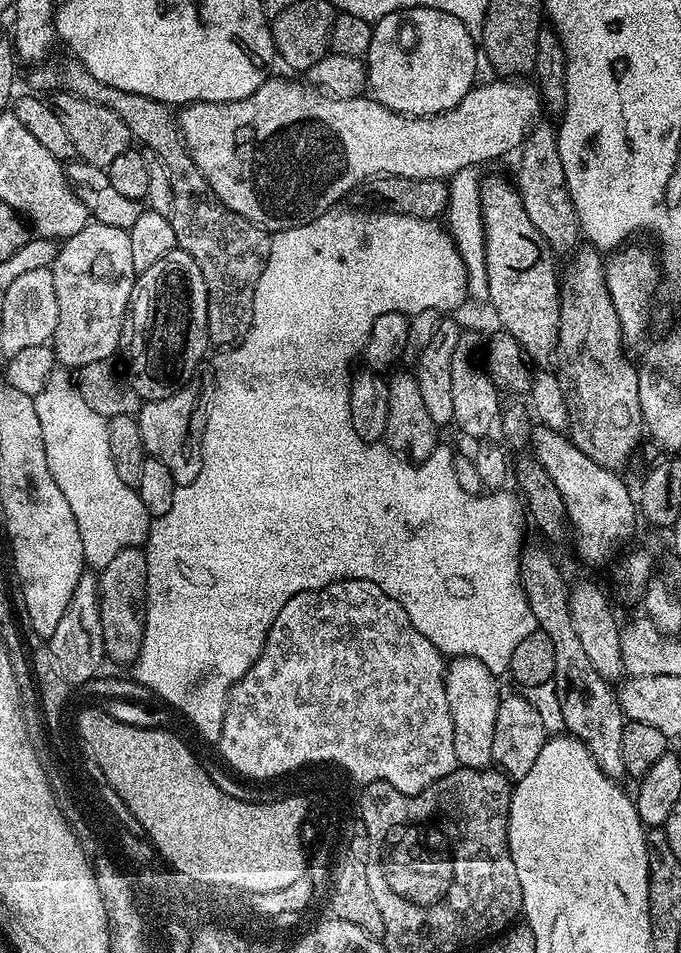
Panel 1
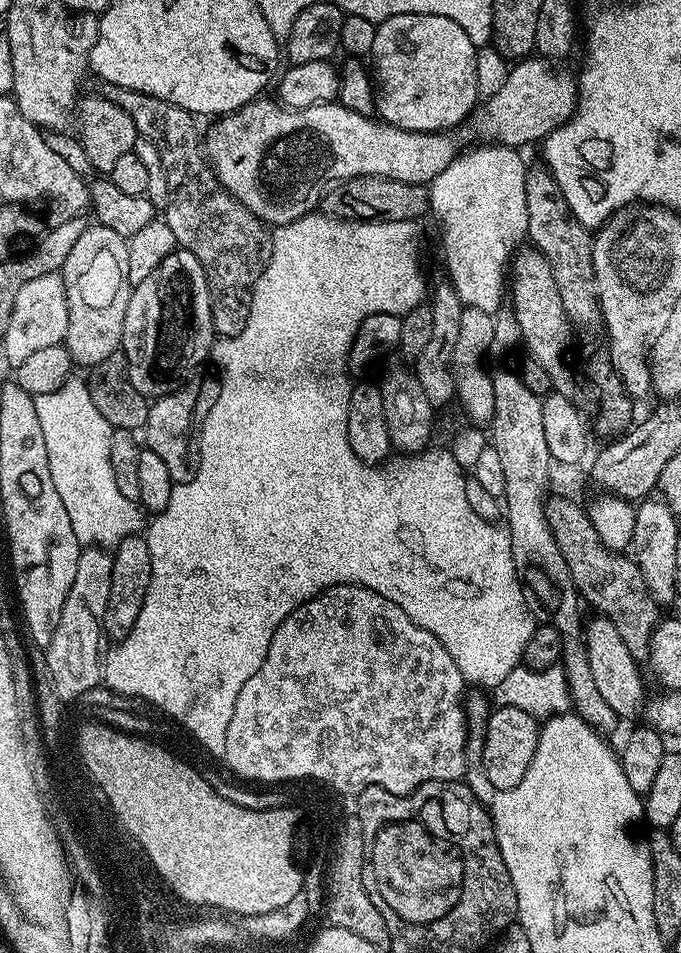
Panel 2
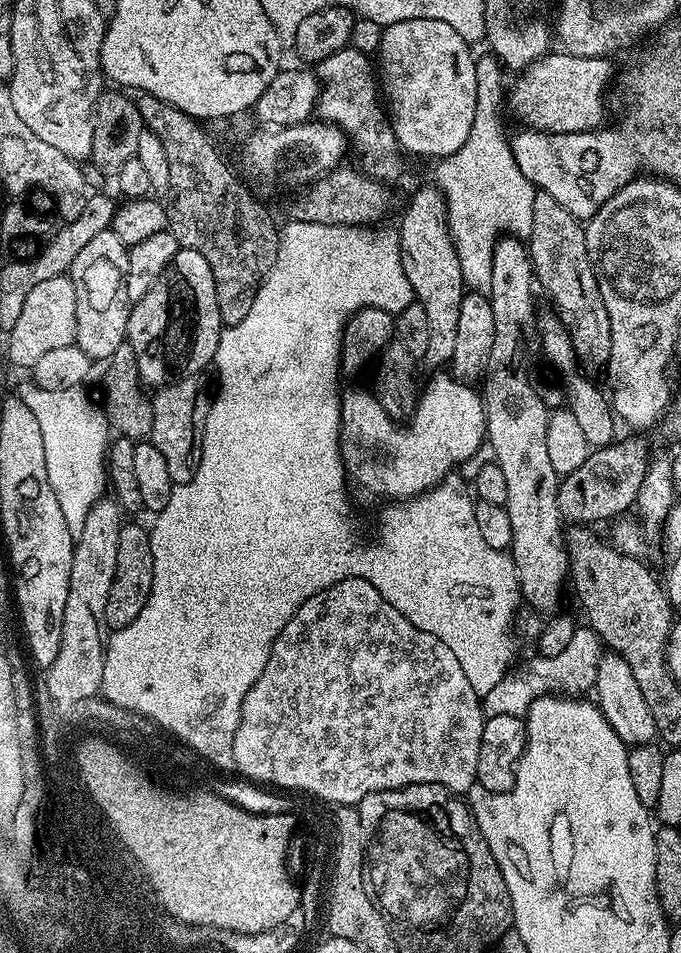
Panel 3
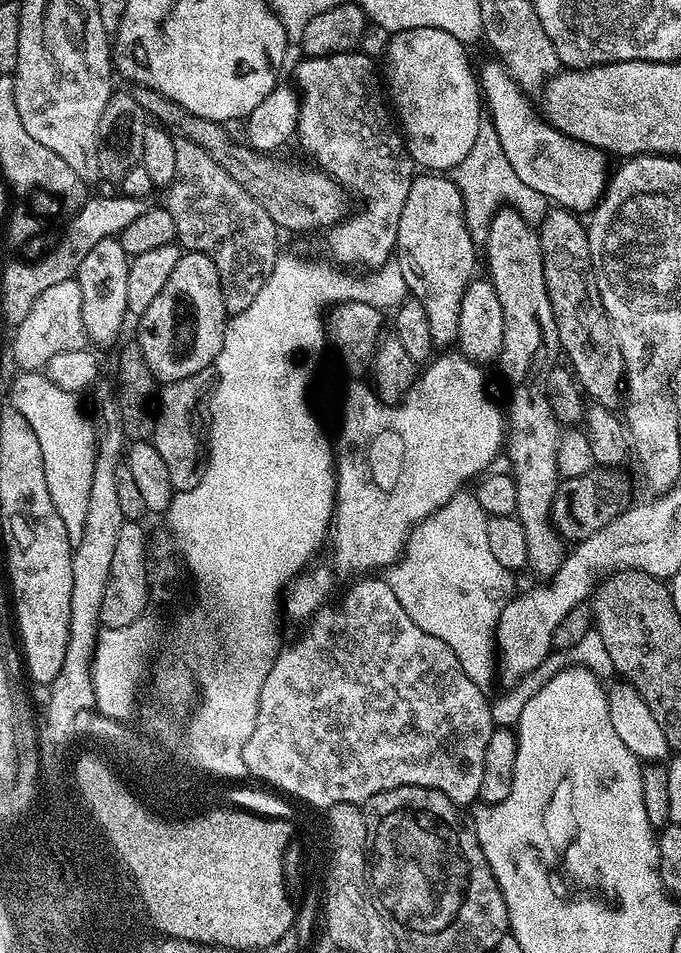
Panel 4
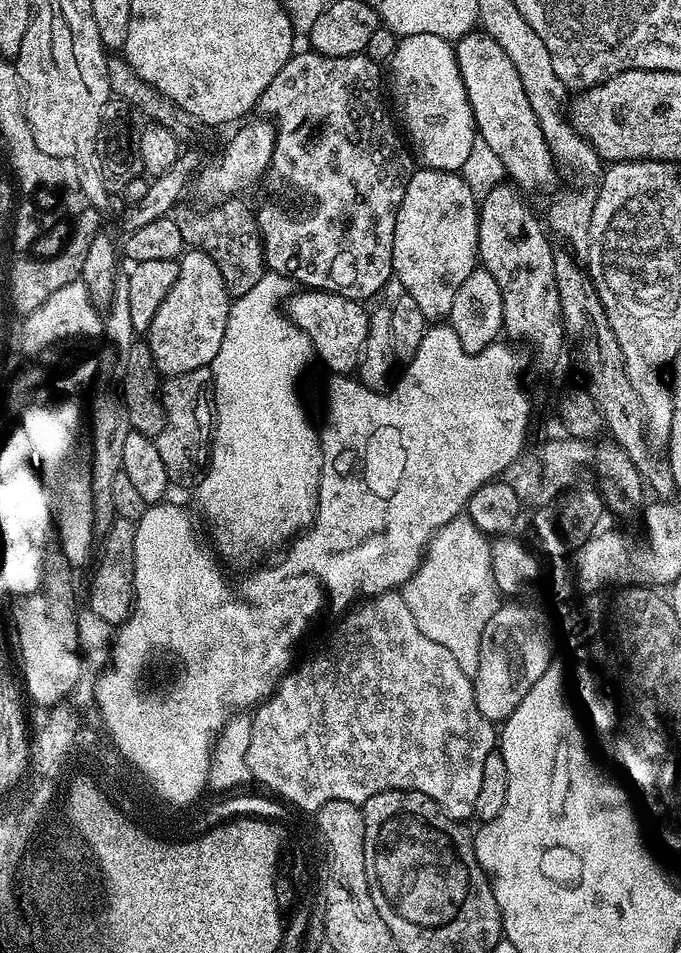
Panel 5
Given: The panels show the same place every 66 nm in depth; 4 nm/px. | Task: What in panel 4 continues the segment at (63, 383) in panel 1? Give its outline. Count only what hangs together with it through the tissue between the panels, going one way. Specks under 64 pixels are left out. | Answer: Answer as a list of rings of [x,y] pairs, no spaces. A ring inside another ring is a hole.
[[[24,370],[15,377],[10,393],[11,407],[30,422],[30,428],[42,446],[42,462],[46,474],[46,486],[66,526],[68,541],[75,546],[82,538],[86,521],[86,504],[90,496],[91,478],[94,477],[95,430],[93,417],[80,409],[81,397],[74,392],[58,390],[54,382],[40,370]]]

